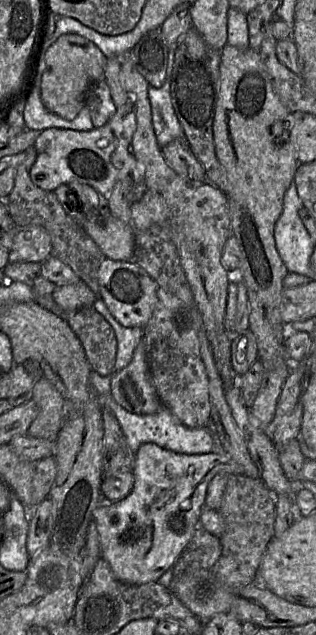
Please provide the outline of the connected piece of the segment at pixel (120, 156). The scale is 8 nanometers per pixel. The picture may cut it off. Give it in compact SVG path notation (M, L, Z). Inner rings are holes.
M110 57L106 60L104 79L110 89L115 113L105 125L90 131L48 128L40 132L33 146L36 150L36 160L29 172L30 179L36 186L46 191L54 191L59 185L80 182L92 186L109 199L109 192L118 180L131 178L134 184L144 182L143 167L131 151L131 141L136 130L136 112L134 97L124 89L120 81L121 66L121 57Z

